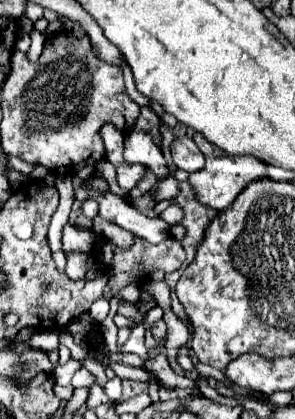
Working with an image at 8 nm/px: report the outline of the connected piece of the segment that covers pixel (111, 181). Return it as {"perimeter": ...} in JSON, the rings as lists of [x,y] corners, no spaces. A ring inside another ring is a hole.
{"perimeter":[[[100,159],[100,161],[96,163],[96,171],[98,171],[98,173],[102,173],[102,177],[108,181],[108,185],[110,185],[110,191],[112,191],[112,193],[116,193],[118,197],[126,197],[126,195],[128,195],[128,193],[122,193],[120,185],[118,185],[118,181],[116,181],[116,171],[114,171],[114,165],[112,165],[110,161]]]}

